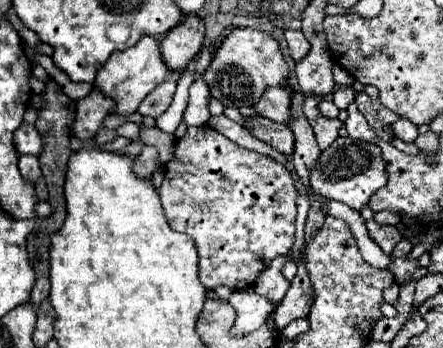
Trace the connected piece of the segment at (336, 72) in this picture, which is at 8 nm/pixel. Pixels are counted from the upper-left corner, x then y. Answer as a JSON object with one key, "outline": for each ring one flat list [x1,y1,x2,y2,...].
{"outline":[[336,63,333,66,333,77,335,89,337,89,339,85,349,85,349,83,353,83,353,76]]}

